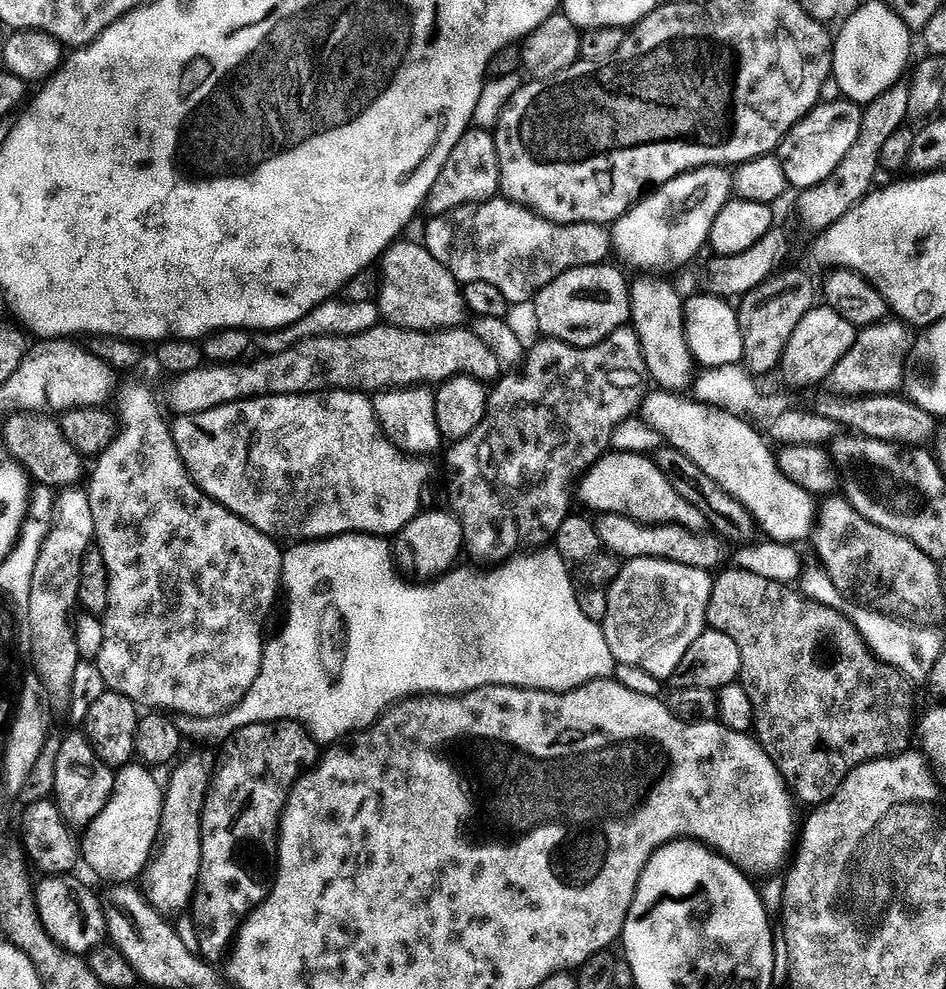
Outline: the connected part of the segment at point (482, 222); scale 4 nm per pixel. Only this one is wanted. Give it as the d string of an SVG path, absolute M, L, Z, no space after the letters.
M497 198L485 204L467 204L447 216L437 216L427 221L423 243L437 264L444 264L461 285L474 282L489 283L503 296L505 301L524 304L533 299L537 292L554 282L571 268L603 264L613 251L612 233L602 224L555 224L537 216L529 208L515 204L513 200Z

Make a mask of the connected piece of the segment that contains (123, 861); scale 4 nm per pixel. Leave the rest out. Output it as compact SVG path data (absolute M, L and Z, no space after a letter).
M131 762L119 769L115 775L111 801L85 829L85 838L81 839L80 849L84 864L108 884L130 884L134 878L139 879L151 860L159 841L160 820L164 808L164 790L154 778L149 767L138 762Z

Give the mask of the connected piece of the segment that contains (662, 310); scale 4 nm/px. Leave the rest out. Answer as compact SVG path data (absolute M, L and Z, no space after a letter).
M656 274L641 275L641 280L633 279L630 284L632 295L632 319L630 327L641 344L641 354L645 358L647 375L653 376L669 393L676 394L693 383L694 361L684 334L683 295L676 293L672 284L667 284Z

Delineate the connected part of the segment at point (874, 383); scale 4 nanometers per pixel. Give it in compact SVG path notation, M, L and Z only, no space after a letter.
M888 318L883 323L861 328L857 331L853 348L838 362L830 380L840 380L840 376L852 376L852 384L844 384L844 388L860 388L860 396L899 393L904 385L903 370L909 361L913 341L914 336L909 325L896 318Z

